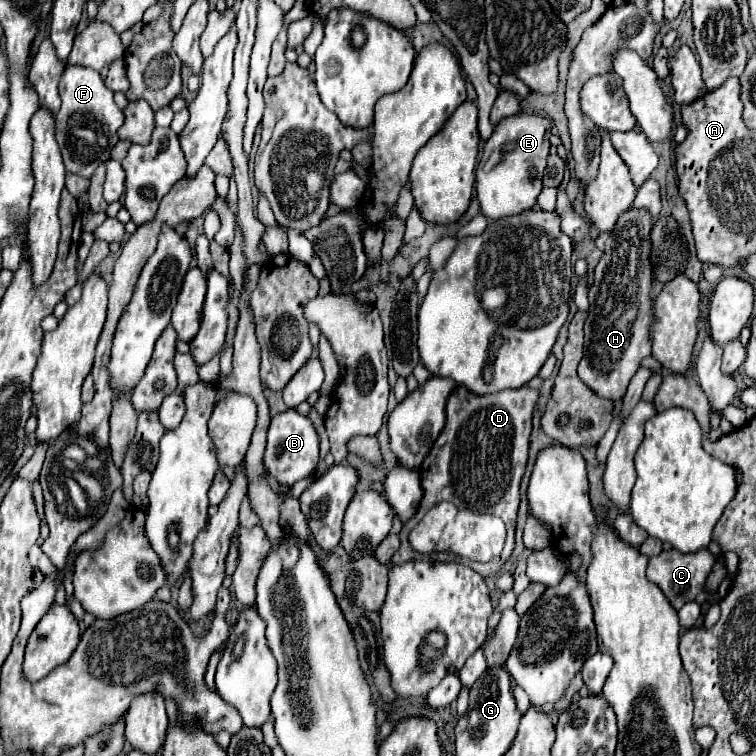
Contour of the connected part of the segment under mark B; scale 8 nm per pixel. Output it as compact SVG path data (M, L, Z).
M287 410L271 418L263 464L279 484L291 486L297 480L309 476L317 468L317 462L319 462L319 434L307 416L299 414L297 410Z

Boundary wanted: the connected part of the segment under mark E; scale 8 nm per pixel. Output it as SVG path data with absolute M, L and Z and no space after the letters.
M519 112L515 116L507 116L495 126L493 136L485 142L483 156L477 166L477 200L481 204L481 212L491 218L505 218L513 214L521 214L523 210L531 210L541 192L541 178L549 156L549 136L553 124L539 114Z

